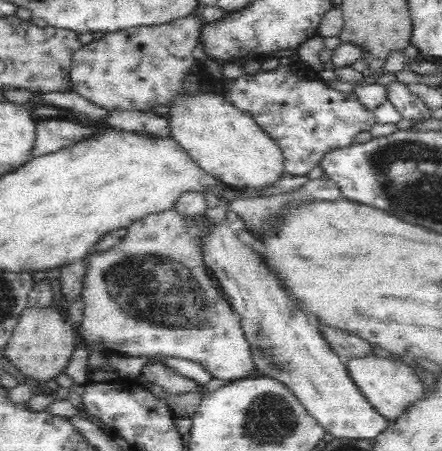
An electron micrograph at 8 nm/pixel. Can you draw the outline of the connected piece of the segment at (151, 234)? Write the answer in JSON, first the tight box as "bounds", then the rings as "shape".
{"bounds":[65,174,308,385],"shape":[[[282,174],[270,186],[264,185],[260,190],[227,189],[224,196],[219,197],[218,204],[204,210],[200,218],[186,218],[177,210],[149,214],[127,226],[124,238],[105,251],[91,251],[82,260],[85,271],[82,274],[83,287],[80,301],[84,309],[83,321],[78,332],[79,346],[74,350],[65,373],[76,385],[90,382],[90,371],[87,368],[88,351],[83,345],[111,355],[120,354],[126,357],[138,356],[176,356],[184,360],[192,360],[202,364],[213,378],[220,380],[238,380],[248,377],[254,370],[254,361],[250,355],[248,341],[240,328],[238,317],[232,311],[230,303],[220,296],[220,290],[214,286],[214,280],[206,273],[203,257],[203,238],[209,230],[226,220],[226,212],[230,210],[230,201],[237,198],[269,197],[297,190],[308,182],[308,176],[292,176]]]}

